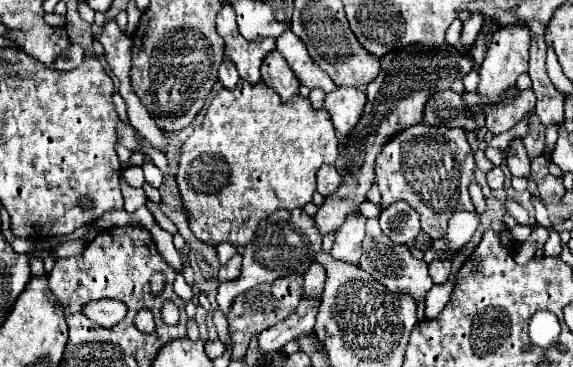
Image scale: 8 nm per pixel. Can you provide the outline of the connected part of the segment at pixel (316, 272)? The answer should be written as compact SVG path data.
M317 261L312 262L304 274L304 296L318 296L324 290L326 269Z

